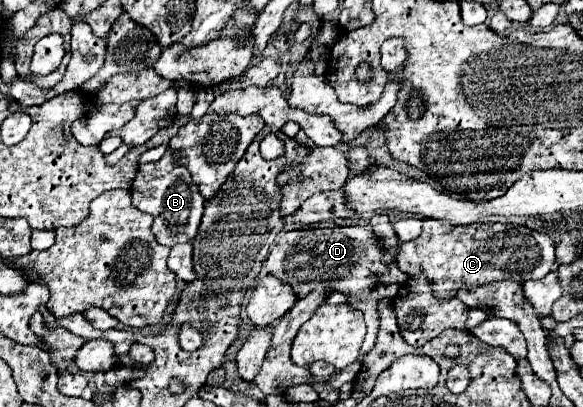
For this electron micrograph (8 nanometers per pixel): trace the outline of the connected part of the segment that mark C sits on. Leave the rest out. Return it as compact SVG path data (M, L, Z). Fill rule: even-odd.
M423 219L423 231L417 239L401 243L397 253L397 263L403 273L413 277L421 269L425 271L427 279L435 283L435 295L437 297L453 297L455 289L461 285L485 285L489 281L501 281L501 279L513 279L517 283L525 283L529 279L541 279L547 273L553 271L553 265L557 259L553 257L555 241L545 231L533 231L525 225L513 225L513 223L475 223L475 225L445 225L445 221L437 219Z

